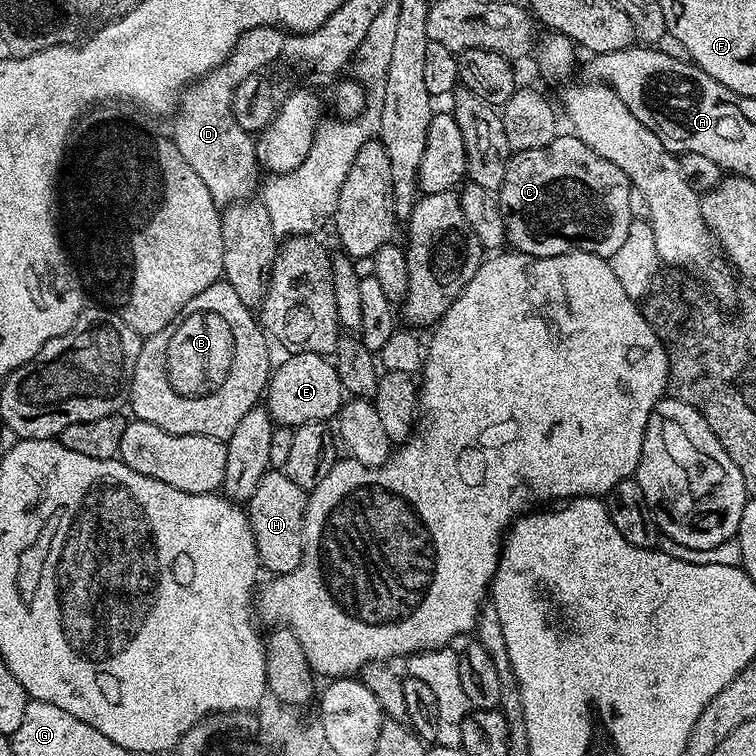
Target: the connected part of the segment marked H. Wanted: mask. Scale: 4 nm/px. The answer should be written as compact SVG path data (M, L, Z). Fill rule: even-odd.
M269 470L262 482L258 484L258 490L254 492L251 499L246 502L246 515L248 525L254 538L256 547L256 559L261 569L269 568L269 573L279 574L289 572L298 567L302 562L304 553L304 515L308 505L308 492L302 486L290 482L290 478L283 470Z

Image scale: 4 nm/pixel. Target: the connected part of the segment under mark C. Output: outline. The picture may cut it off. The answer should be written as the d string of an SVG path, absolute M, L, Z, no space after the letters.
M561 134L554 142L550 142L550 146L542 146L542 150L522 150L509 159L506 166L506 178L498 190L500 216L504 220L504 239L515 251L524 252L527 256L557 256L567 252L589 252L595 256L610 258L614 254L614 250L619 250L622 242L626 242L626 230L630 230L633 222L630 210L632 191L634 191L634 187L631 180L628 179L628 175L622 170L618 170L618 166L614 166L614 162L606 162L606 158L594 154L594 150L590 150L590 146L586 146L574 134Z

